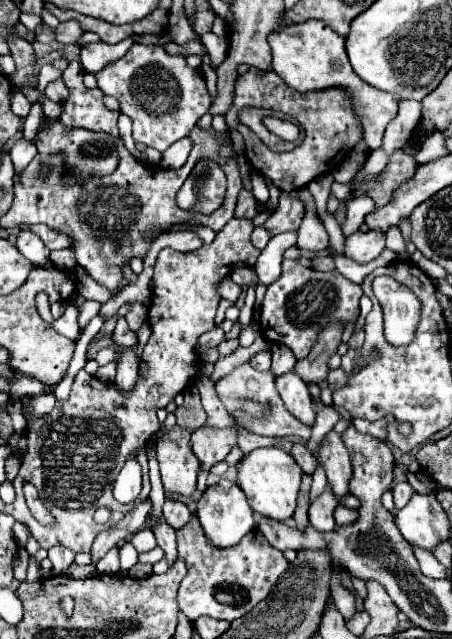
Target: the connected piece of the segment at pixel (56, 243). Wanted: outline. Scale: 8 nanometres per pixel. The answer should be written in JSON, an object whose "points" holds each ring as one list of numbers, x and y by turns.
{"points":[[36,224,36,226,20,226,20,230,28,230,34,232,42,238,42,242,46,244,48,250,60,250,60,248,70,248,70,238,44,226,44,224]]}

